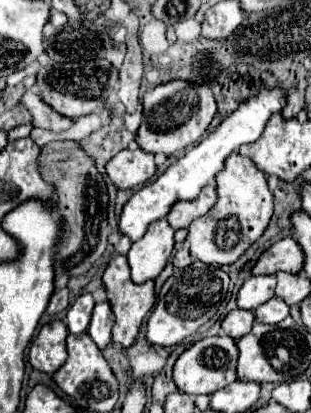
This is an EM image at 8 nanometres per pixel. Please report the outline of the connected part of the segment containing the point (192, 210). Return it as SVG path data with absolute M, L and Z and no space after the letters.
M210 183L194 201L178 201L172 211L168 213L168 223L172 229L188 227L192 219L198 219L210 211L210 207L216 203L216 185Z

